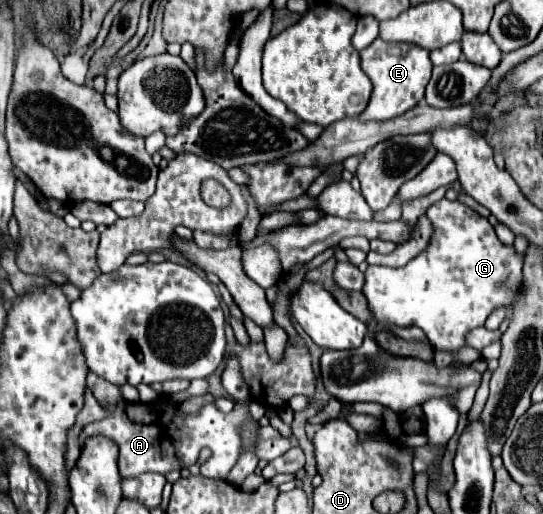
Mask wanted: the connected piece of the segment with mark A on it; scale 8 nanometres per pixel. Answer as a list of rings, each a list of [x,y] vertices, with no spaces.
[[[159,400],[153,406],[119,402],[117,406],[111,406],[107,410],[111,412],[111,416],[85,426],[83,434],[79,436],[79,442],[83,444],[89,436],[97,434],[115,440],[119,444],[119,472],[125,478],[139,476],[143,472],[167,474],[173,468],[187,468],[189,464],[199,462],[199,452],[203,448],[209,448],[211,456],[201,464],[201,474],[207,478],[225,480],[241,454],[243,446],[239,430],[249,416],[249,410],[245,406],[237,406],[233,412],[223,414],[213,404],[203,406],[197,416],[177,416],[177,404],[171,400]]]

